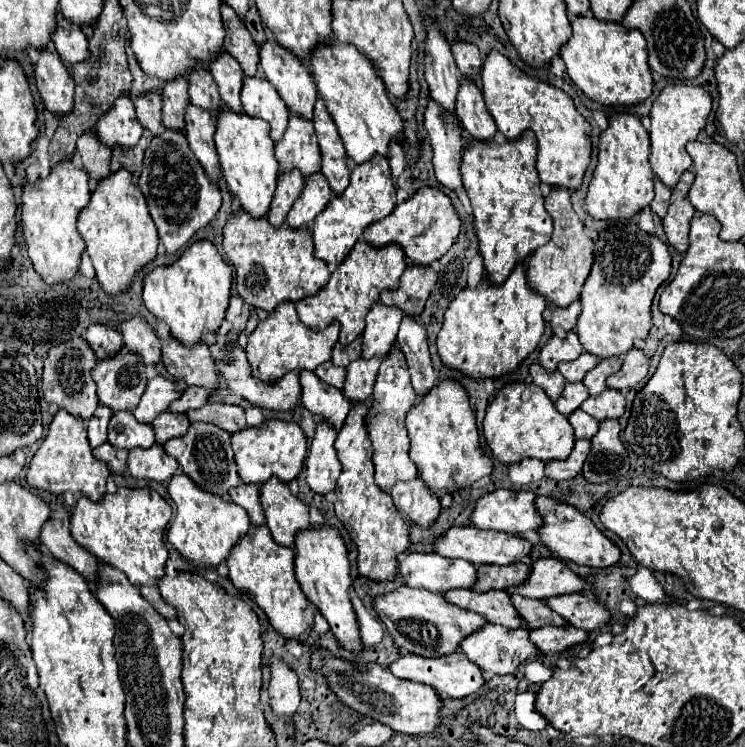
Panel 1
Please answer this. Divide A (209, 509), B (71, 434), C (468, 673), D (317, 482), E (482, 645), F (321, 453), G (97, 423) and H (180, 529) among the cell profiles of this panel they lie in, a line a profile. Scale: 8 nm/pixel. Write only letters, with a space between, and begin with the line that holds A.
A H
B
C
D F
E
G

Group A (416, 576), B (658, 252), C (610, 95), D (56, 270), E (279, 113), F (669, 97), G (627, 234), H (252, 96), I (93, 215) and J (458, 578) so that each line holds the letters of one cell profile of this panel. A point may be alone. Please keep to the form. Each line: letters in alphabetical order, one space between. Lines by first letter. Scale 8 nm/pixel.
A J
B G
C
D
E H
F
I

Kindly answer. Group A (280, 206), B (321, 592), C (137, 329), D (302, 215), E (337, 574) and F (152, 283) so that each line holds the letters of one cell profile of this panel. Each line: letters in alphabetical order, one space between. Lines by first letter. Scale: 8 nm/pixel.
A
B E
C
D
F

